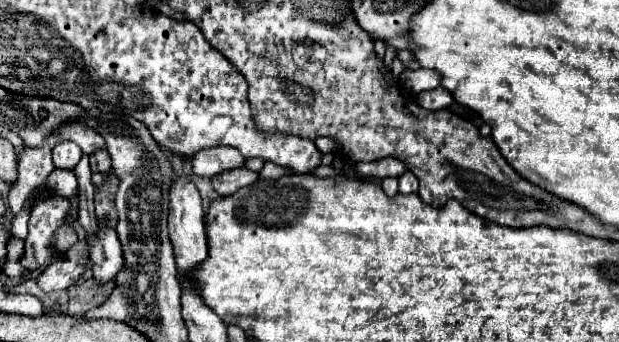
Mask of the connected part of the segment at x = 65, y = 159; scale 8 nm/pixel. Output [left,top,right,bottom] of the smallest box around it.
[53,142,81,170]

